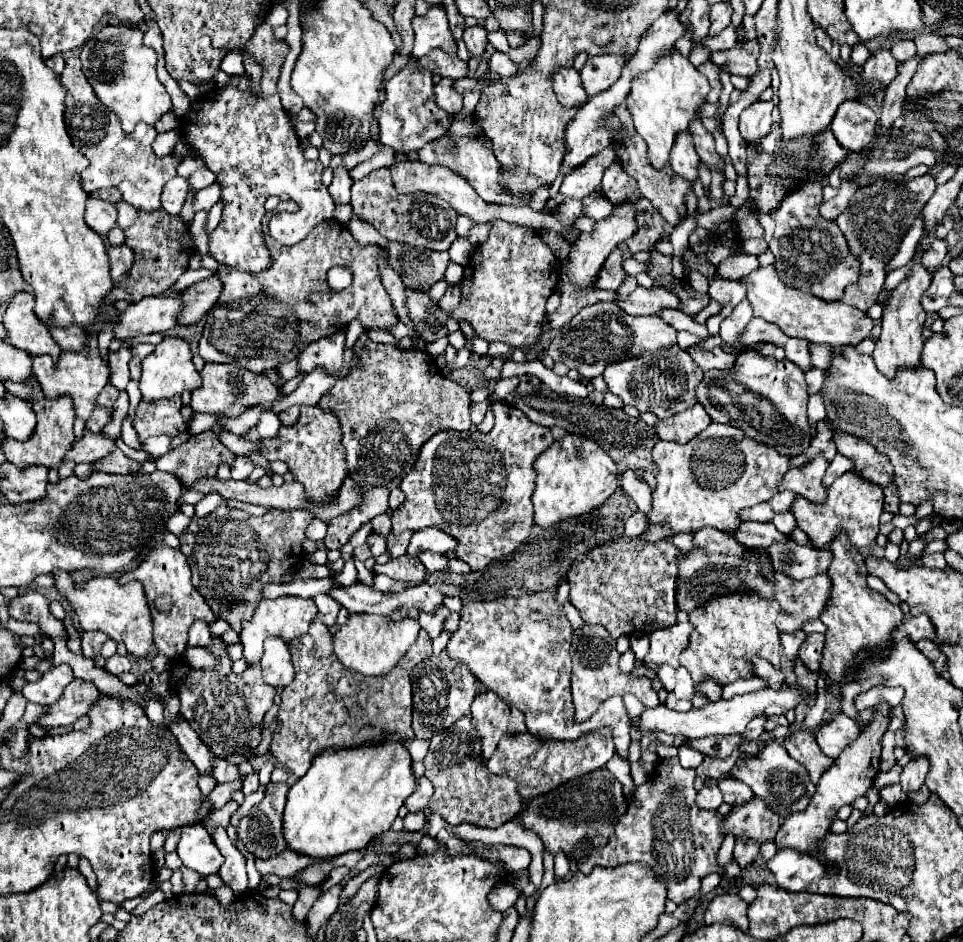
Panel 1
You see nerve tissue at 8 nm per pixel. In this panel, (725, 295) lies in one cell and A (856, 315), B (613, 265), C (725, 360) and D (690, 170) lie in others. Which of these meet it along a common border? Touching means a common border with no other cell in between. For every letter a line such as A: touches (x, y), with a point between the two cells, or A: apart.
A: touches (745, 287)
B: apart
C: apart
D: apart

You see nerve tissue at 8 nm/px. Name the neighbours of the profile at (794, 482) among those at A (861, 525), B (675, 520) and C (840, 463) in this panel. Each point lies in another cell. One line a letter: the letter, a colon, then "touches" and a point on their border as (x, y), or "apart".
A: touches (812, 501)
B: touches (783, 478)
C: touches (824, 475)

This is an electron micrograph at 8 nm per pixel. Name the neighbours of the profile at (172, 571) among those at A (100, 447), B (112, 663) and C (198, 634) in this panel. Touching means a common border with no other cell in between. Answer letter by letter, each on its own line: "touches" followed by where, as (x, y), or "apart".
A: apart
B: apart
C: touches (194, 623)

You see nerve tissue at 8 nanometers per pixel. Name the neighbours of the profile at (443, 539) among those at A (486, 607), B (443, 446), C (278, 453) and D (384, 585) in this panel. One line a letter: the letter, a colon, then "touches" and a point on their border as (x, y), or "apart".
A: apart
B: touches (443, 531)
C: apart
D: apart

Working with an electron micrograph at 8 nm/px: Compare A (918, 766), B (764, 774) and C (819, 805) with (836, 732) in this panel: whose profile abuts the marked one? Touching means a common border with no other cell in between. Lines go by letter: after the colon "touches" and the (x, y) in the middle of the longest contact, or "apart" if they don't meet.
A: apart
B: apart
C: touches (849, 744)

